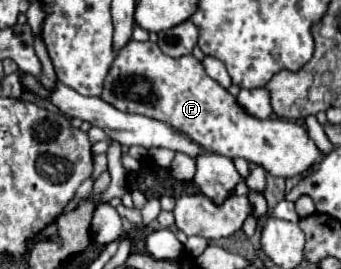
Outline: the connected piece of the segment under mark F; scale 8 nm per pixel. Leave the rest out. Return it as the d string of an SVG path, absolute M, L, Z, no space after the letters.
M129 41L113 61L101 99L125 113L139 113L167 121L175 129L187 133L205 149L229 159L245 157L249 163L263 165L275 177L297 177L323 161L323 153L309 133L293 121L285 119L255 119L247 115L217 81L213 81L201 61L193 55L173 59L165 55L157 43Z

